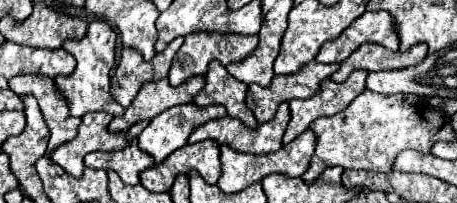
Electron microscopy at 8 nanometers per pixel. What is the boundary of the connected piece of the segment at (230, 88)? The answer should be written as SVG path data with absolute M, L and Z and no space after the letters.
M214 60L206 74L206 86L200 90L194 104L198 108L220 104L226 108L228 116L238 118L244 126L254 130L258 126L258 122L252 116L252 112L246 108L246 102L244 102L246 88L248 88L246 84L238 82L234 76L230 76L226 72L226 68L220 62Z

